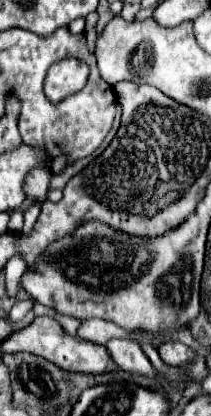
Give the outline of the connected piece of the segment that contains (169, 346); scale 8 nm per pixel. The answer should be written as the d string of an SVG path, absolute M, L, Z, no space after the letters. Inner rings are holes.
M163 342L157 346L159 356L165 364L187 364L195 360L195 350L191 350L189 346L181 344L181 342Z

